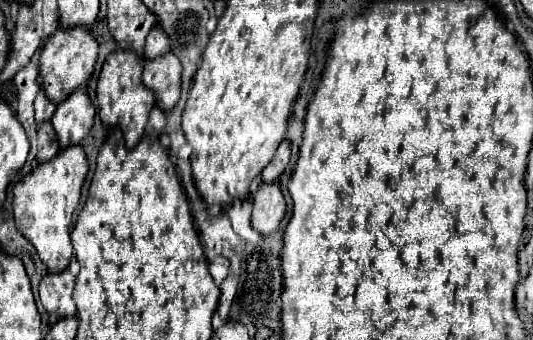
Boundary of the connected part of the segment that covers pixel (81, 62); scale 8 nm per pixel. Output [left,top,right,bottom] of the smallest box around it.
[40,28,98,104]

